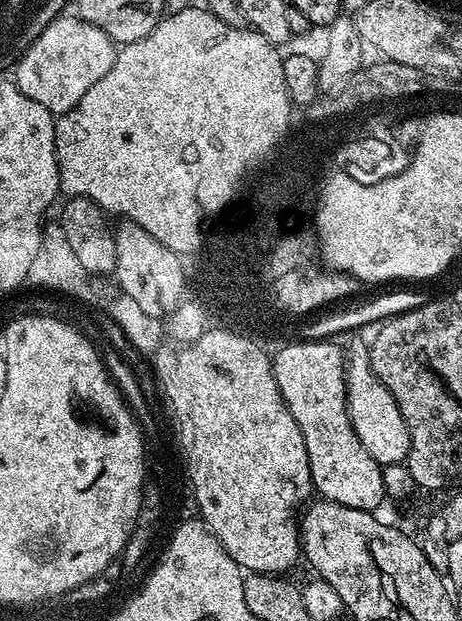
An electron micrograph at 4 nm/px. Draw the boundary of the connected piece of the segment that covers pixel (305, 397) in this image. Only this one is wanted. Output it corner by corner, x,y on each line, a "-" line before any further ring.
335,341
316,342
284,342
279,352
274,352
271,368
277,381
277,389
281,389
281,397
293,413
293,421
301,429
301,437
305,437
305,447
309,457
311,482
314,490
322,498
349,505
353,509
374,512
379,502
384,502
383,467
365,450
365,445
357,441
357,433
351,424
347,412
347,369
345,366
345,351
338,347

